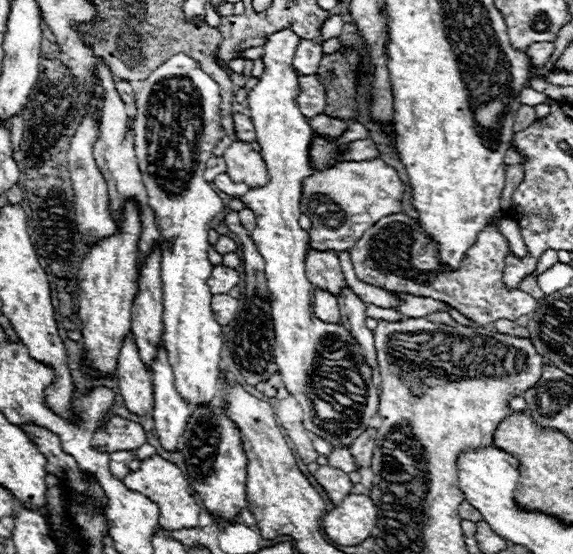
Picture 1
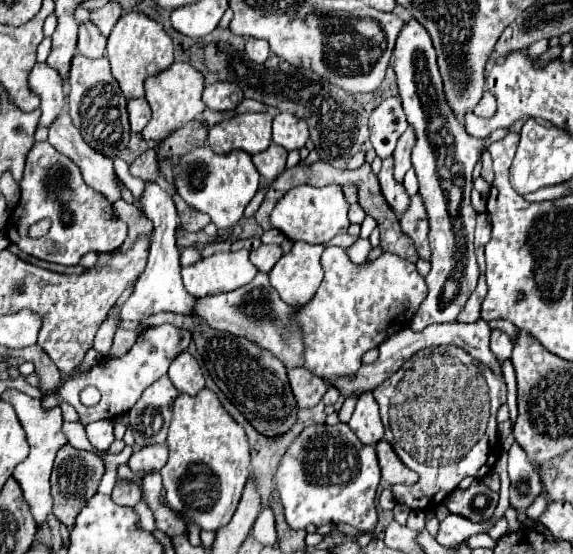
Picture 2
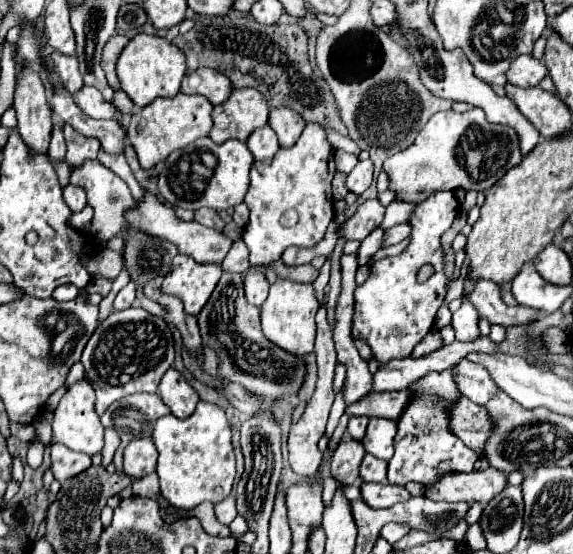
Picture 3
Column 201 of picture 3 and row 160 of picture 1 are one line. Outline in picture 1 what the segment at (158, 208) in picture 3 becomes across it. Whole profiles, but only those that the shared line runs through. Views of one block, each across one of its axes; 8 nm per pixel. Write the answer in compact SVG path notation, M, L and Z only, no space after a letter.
M234 142L224 152L224 162L228 166L228 176L234 182L244 182L248 186L262 186L268 180L262 156L252 150L246 142Z

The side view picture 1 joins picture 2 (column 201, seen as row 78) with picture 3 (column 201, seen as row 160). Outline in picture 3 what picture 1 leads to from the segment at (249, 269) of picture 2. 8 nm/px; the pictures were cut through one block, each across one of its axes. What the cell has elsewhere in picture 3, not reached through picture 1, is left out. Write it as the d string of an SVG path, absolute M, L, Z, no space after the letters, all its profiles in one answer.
M176 254L170 274L166 274L162 292L176 294L184 302L184 310L198 316L216 288L222 270L218 264L198 264L192 256Z

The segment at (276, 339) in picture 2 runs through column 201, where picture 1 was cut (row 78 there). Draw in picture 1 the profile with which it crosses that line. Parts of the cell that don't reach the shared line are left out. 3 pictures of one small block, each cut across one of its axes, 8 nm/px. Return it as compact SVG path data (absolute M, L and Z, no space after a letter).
M298 76L300 94L296 98L300 112L310 118L326 108L326 90L316 76Z

